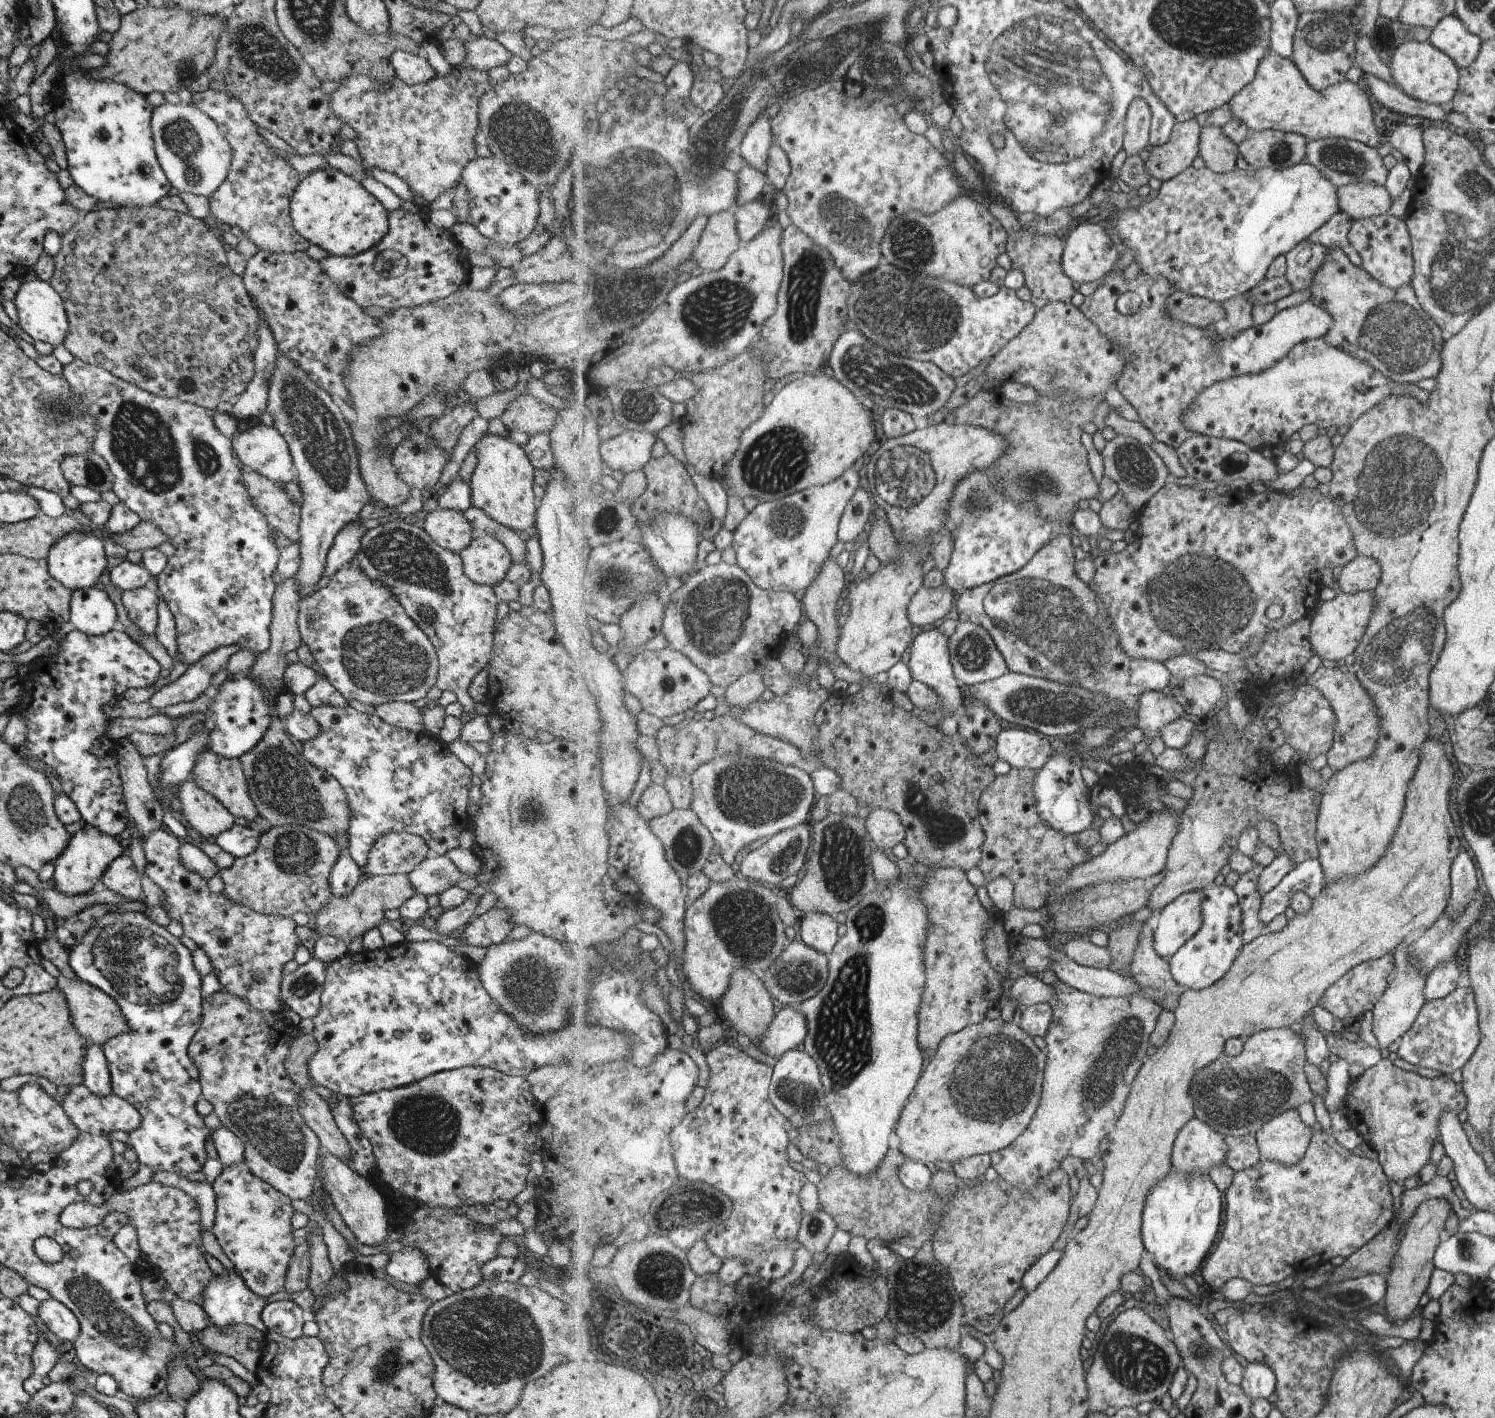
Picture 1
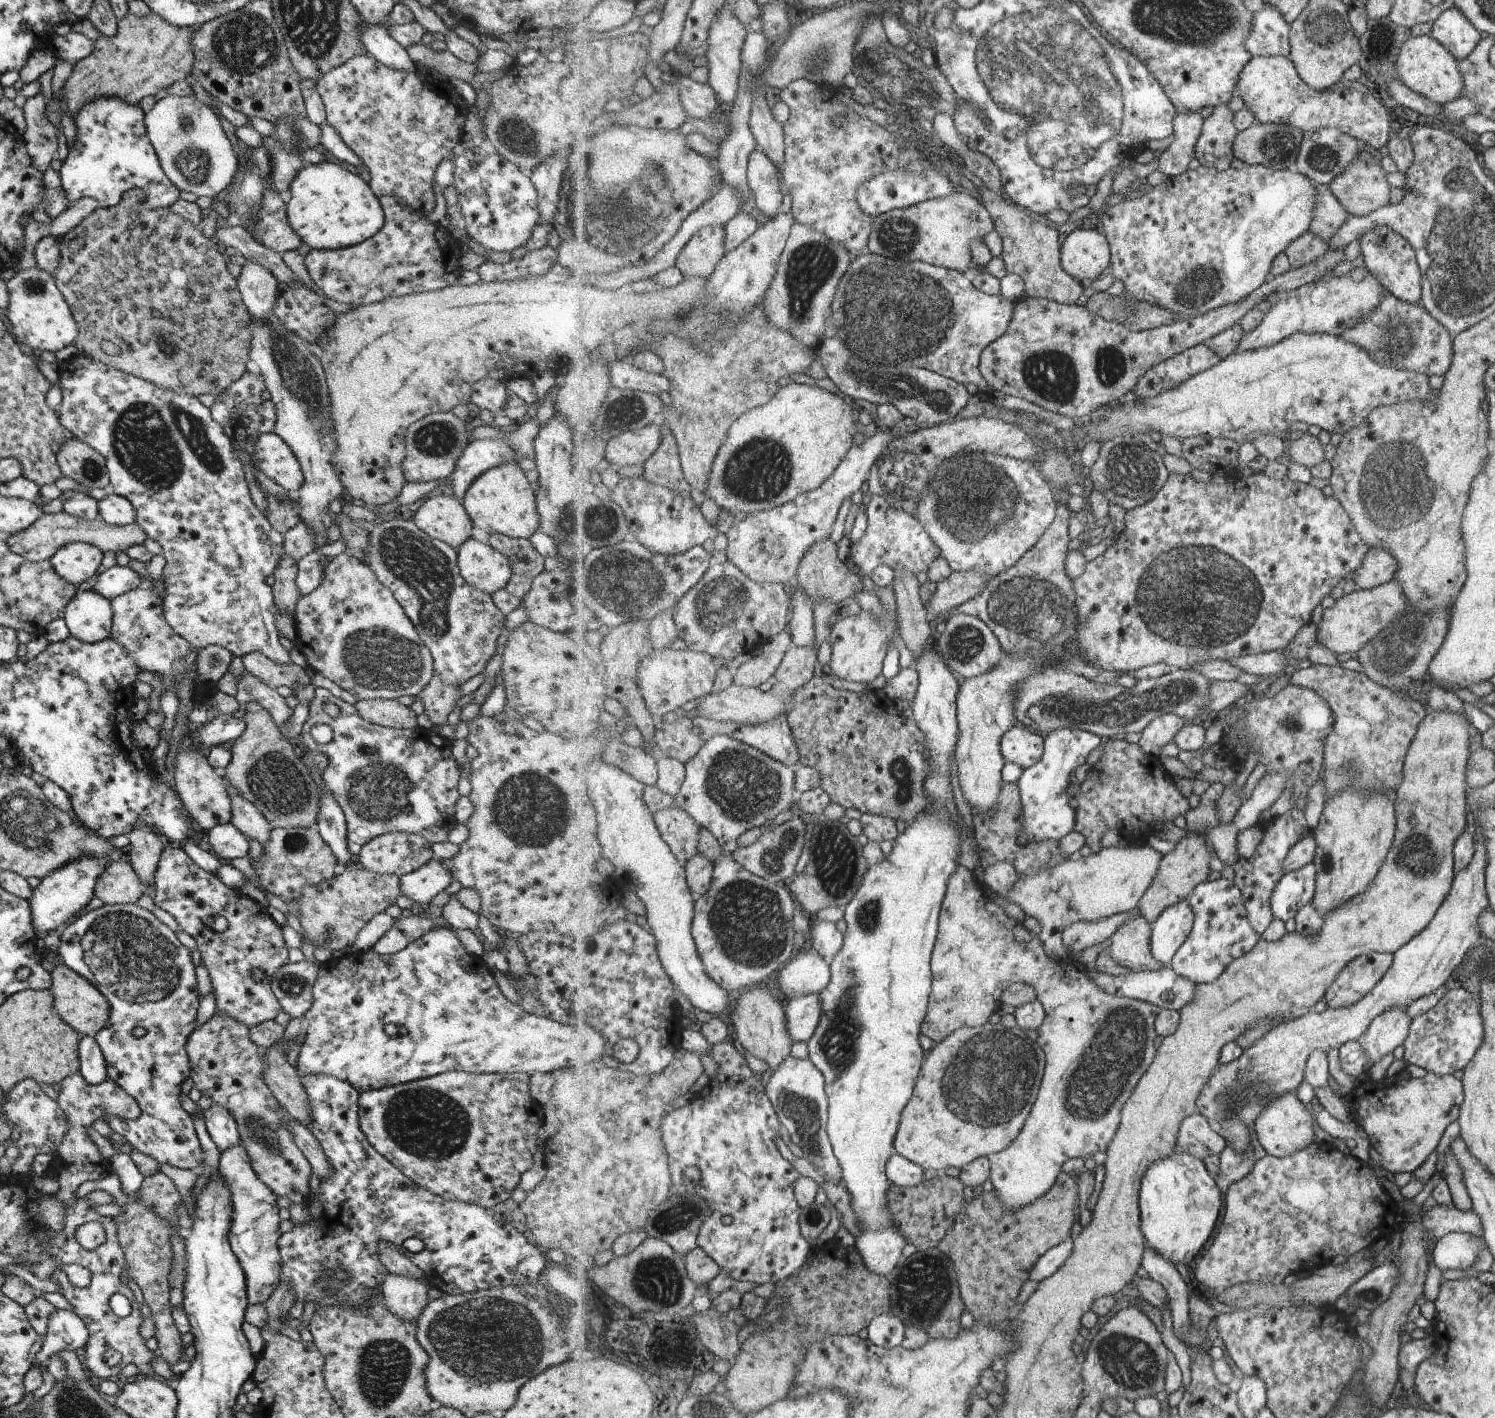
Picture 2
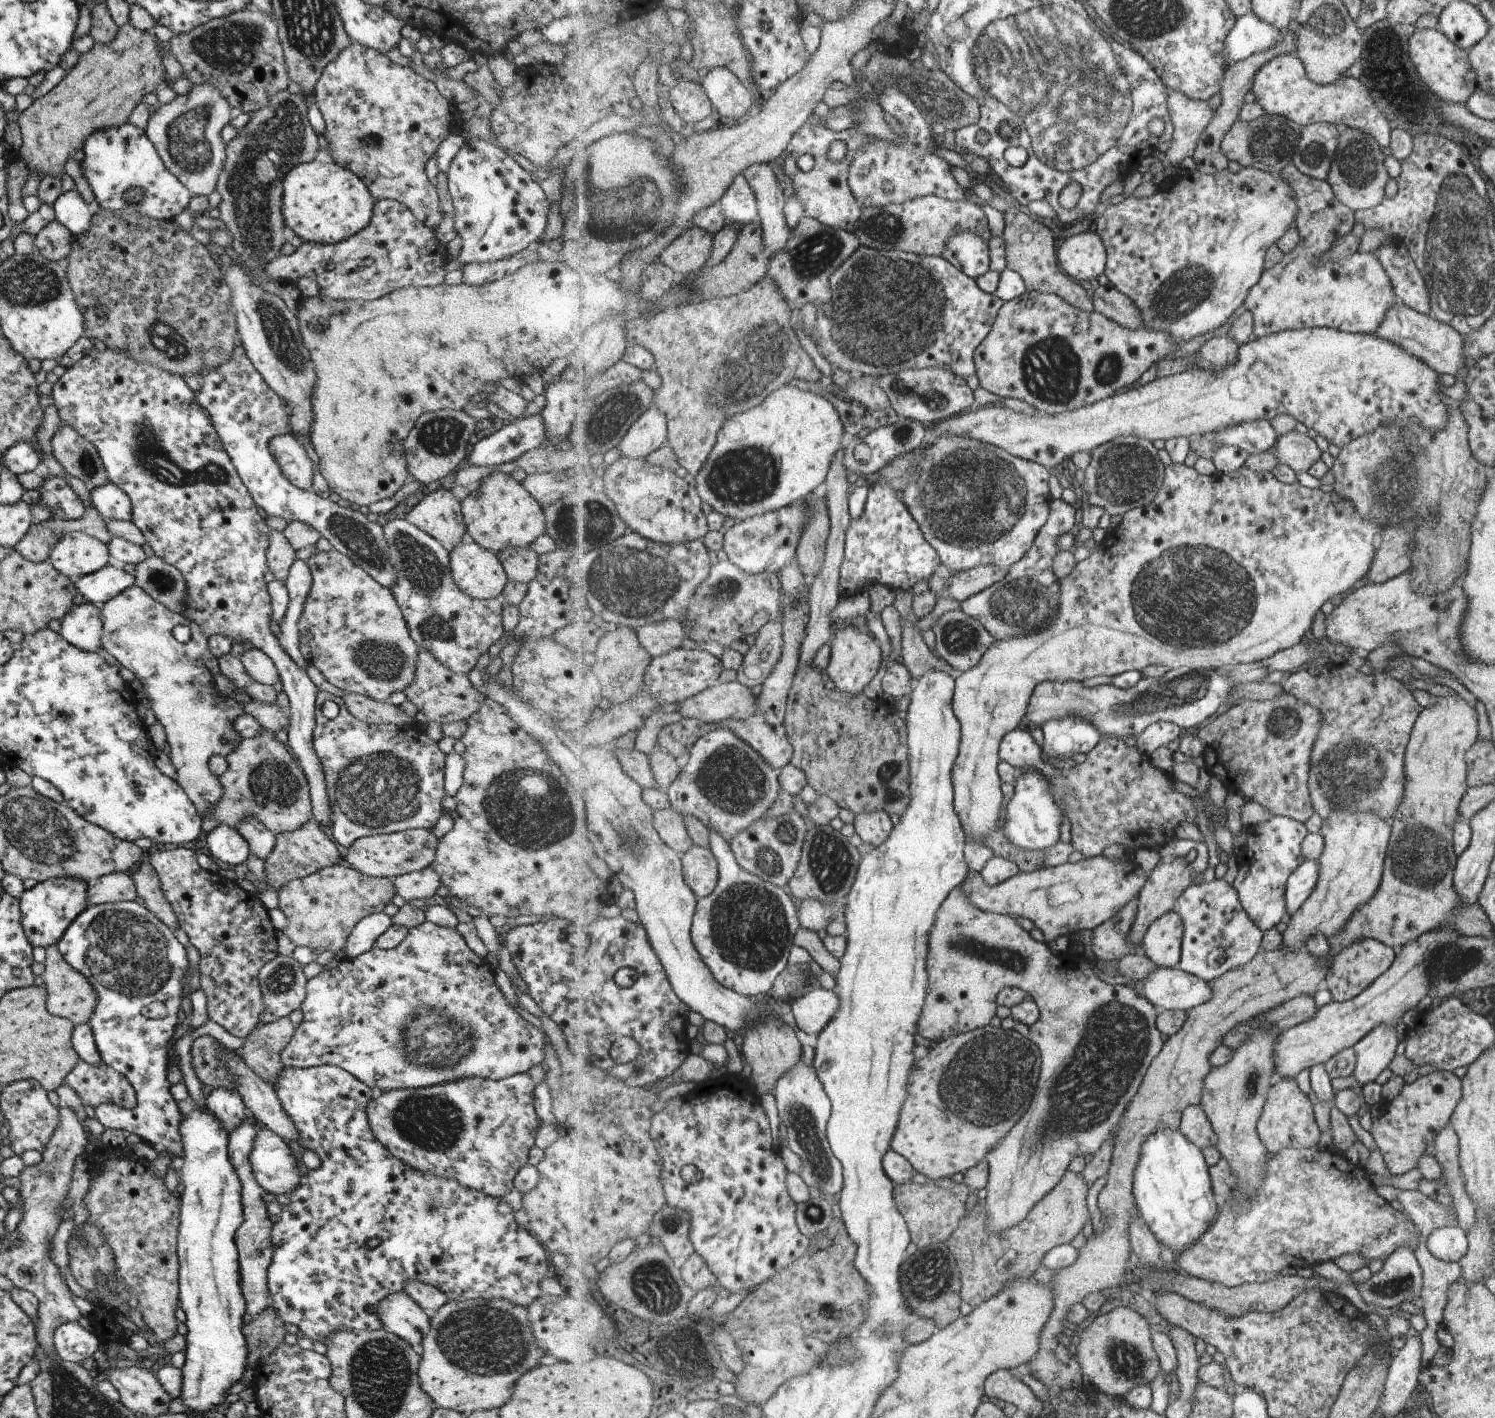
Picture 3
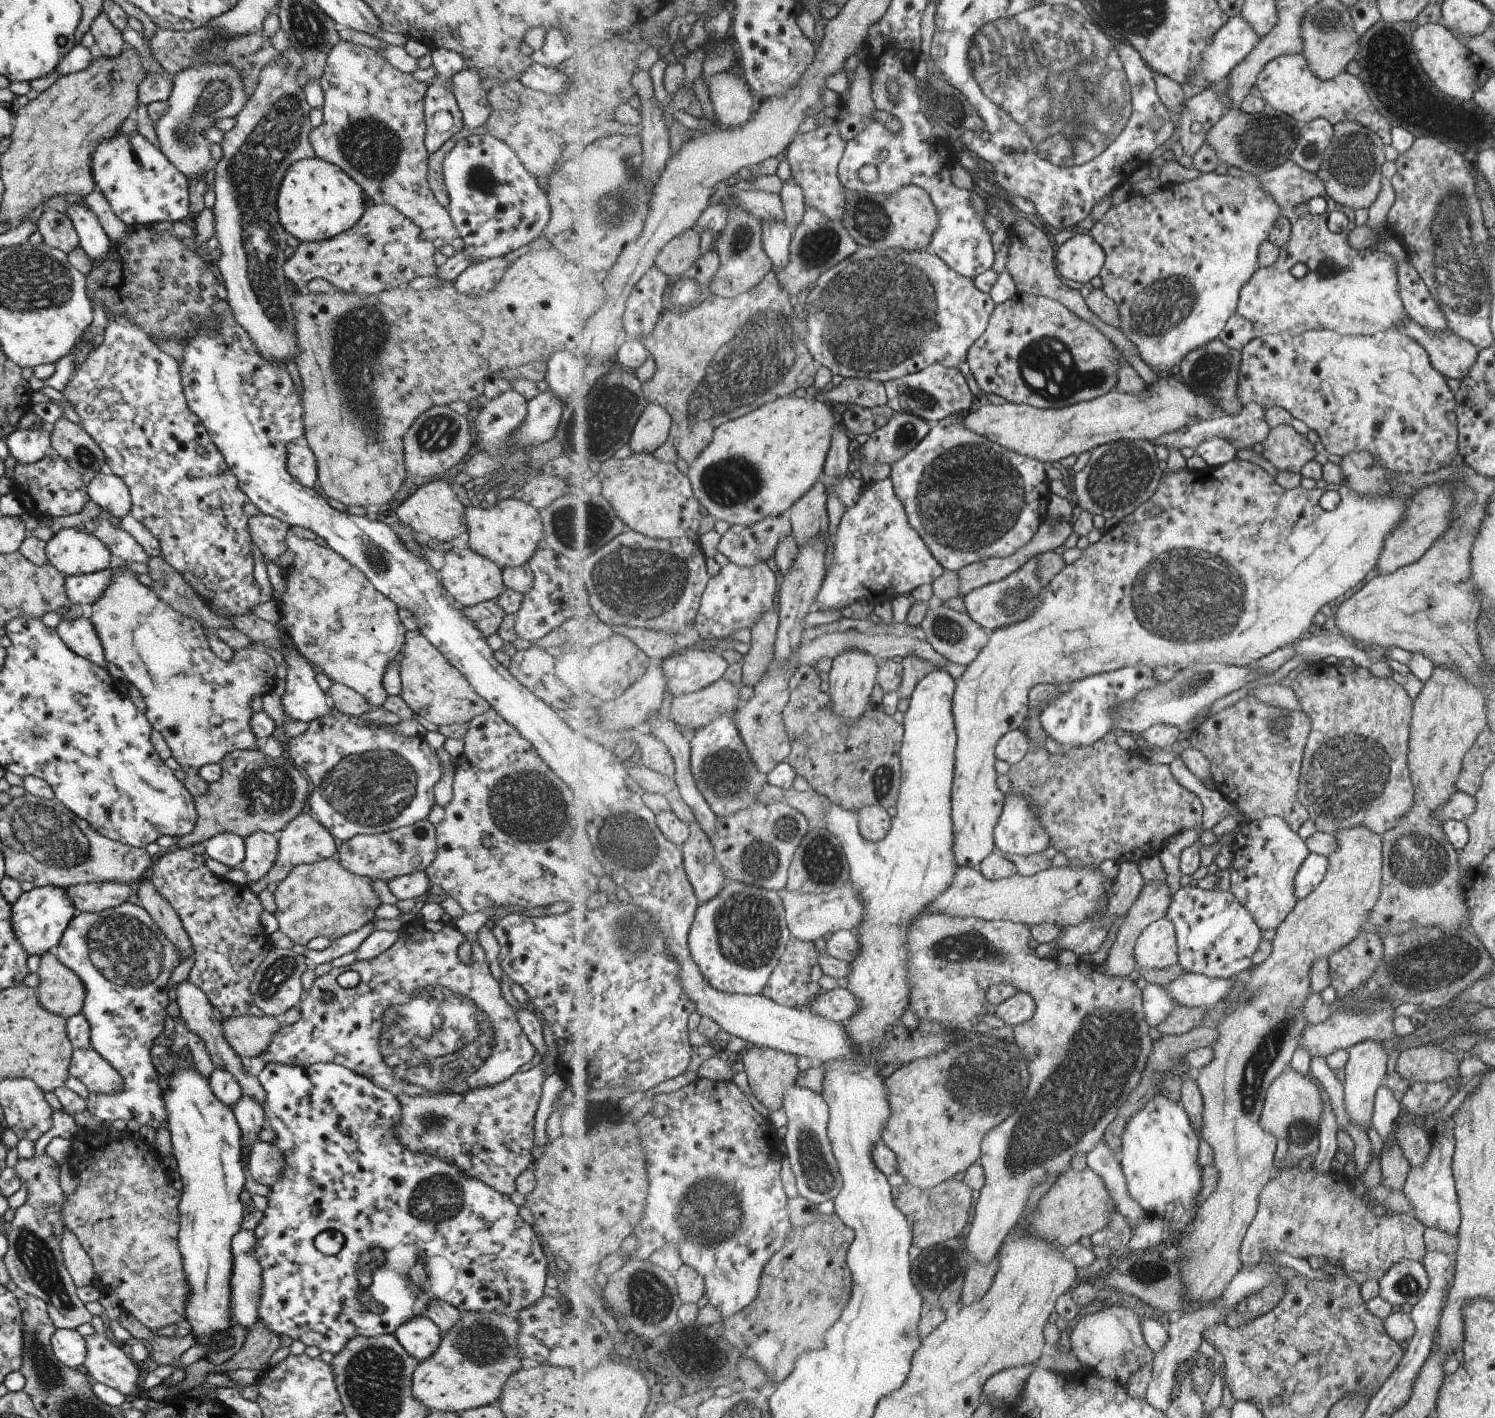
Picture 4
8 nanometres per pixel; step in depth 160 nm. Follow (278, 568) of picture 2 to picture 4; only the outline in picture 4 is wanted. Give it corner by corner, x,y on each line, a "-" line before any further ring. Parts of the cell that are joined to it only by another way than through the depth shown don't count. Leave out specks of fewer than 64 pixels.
261,512
248,518
249,536
267,563
278,566
277,558
287,549
285,535
288,527
284,522

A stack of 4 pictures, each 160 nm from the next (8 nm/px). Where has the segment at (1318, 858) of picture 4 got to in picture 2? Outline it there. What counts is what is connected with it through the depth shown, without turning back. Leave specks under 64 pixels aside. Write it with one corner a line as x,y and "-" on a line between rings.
1314,863
1307,864
1297,871
1289,871
1277,888
1272,898
1274,916
1286,922
1294,919
1307,906
1314,901
1318,871

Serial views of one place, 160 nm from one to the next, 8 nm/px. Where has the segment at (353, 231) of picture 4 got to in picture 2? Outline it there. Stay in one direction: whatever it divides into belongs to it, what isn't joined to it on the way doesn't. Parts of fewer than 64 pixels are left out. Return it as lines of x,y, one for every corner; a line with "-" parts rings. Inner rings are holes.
389,195
381,197
379,205
383,214
383,226
371,238
354,246
339,249
310,249
303,258
303,264
311,280
319,288
319,292
341,304
351,307
379,303
390,297
407,294
443,290
456,284
460,269
460,243
455,241
446,229
426,220
425,216
417,216
399,204
-
247,260
241,266
236,288
250,318
255,318
257,322
267,322
273,316
277,281
267,268

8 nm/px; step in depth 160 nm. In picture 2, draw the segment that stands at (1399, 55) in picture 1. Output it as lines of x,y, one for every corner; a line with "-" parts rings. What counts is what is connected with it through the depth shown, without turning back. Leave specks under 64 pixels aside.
1429,35
1412,37
1402,48
1397,60
1400,80
1427,100
1435,104
1447,104
1460,97
1464,88
1462,74
1458,70
1458,60
1435,38

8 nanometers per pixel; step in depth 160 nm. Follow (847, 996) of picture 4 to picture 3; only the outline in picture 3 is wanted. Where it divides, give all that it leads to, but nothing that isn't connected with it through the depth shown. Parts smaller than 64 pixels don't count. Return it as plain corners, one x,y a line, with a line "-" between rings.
818,985
810,986
808,990
800,997
791,1001
792,1012
798,1029
806,1034
818,1034
831,1022
832,1016
840,1008
839,996
834,990
828,990

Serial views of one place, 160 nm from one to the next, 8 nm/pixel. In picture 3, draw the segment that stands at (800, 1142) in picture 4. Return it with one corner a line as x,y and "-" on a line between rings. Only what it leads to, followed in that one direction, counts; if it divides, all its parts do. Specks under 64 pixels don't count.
801,1061
783,1076
773,1095
778,1106
780,1121
787,1128
789,1149
801,1160
800,1176
809,1186
813,1196
832,1199
842,1193
844,1186
844,1167
832,1152
828,1140
828,1123
832,1116
832,1103
819,1079
814,1066

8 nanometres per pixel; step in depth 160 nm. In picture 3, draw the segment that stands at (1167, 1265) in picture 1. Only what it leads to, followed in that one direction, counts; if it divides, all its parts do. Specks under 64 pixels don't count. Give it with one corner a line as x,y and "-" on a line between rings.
1170,1127
1147,1135
1141,1142
1139,1165
1133,1176
1133,1192
1138,1210
1151,1226
1158,1242
1180,1253
1206,1234
1221,1210
1203,1150
1185,1134

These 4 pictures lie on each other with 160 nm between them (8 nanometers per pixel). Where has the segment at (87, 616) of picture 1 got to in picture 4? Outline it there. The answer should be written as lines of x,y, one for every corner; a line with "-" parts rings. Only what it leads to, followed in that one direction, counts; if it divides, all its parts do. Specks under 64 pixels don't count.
88,618
63,619
54,629
69,650
106,670
100,640

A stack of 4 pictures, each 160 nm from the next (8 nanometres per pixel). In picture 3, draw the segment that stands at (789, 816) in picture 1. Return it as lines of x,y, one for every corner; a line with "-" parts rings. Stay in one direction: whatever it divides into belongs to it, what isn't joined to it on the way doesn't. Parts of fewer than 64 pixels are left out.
719,728
710,731
706,736
697,740
689,754
690,759
682,768
676,785
669,790
672,808
681,815
691,814
691,816
699,818
707,827
713,826
715,830
723,832
723,836
729,840
766,815
767,810
777,800
779,790
782,790
781,784
779,784
781,771
775,770
759,752
755,751
753,746
747,744
731,730

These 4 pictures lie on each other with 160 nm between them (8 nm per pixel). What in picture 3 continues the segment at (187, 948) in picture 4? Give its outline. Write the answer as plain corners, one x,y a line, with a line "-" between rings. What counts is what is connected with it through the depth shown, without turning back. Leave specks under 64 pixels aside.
146,857
131,871
136,896
144,900
148,909
164,926
174,931
178,927
176,913
163,897
155,870
148,864

